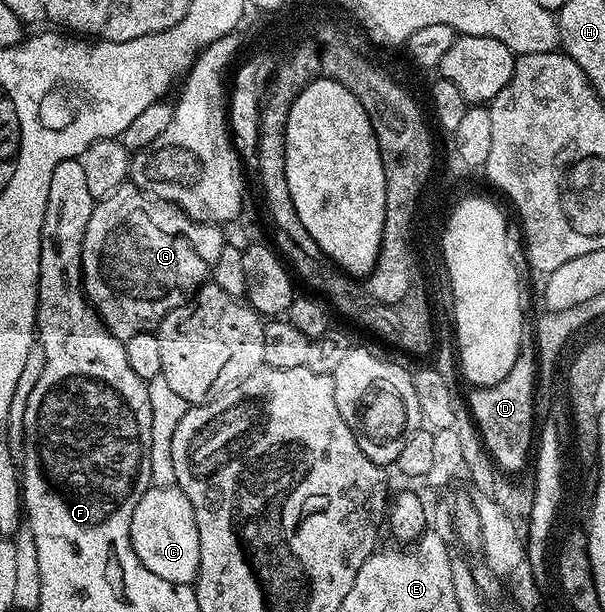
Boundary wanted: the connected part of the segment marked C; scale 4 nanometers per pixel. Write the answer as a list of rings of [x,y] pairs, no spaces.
[[[148,488],[133,510],[131,545],[145,570],[157,574],[157,578],[174,584],[194,585],[195,575],[199,573],[201,542],[193,506],[180,488]]]

